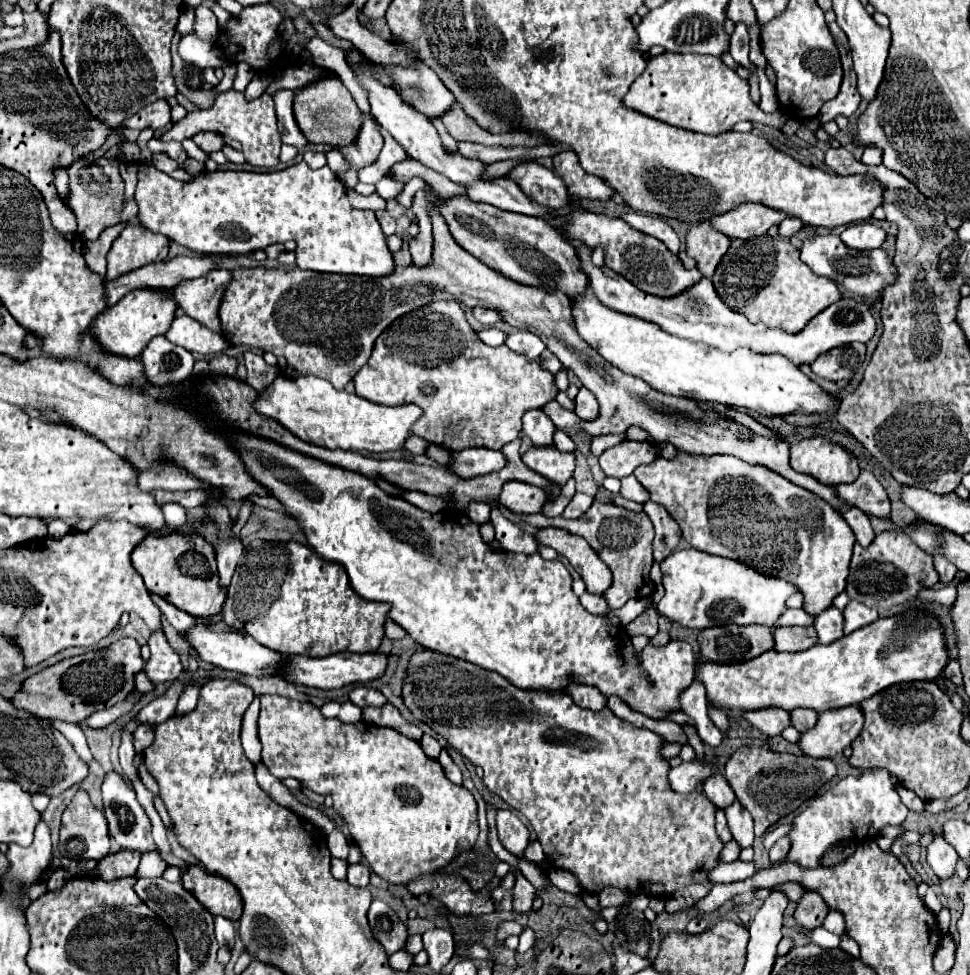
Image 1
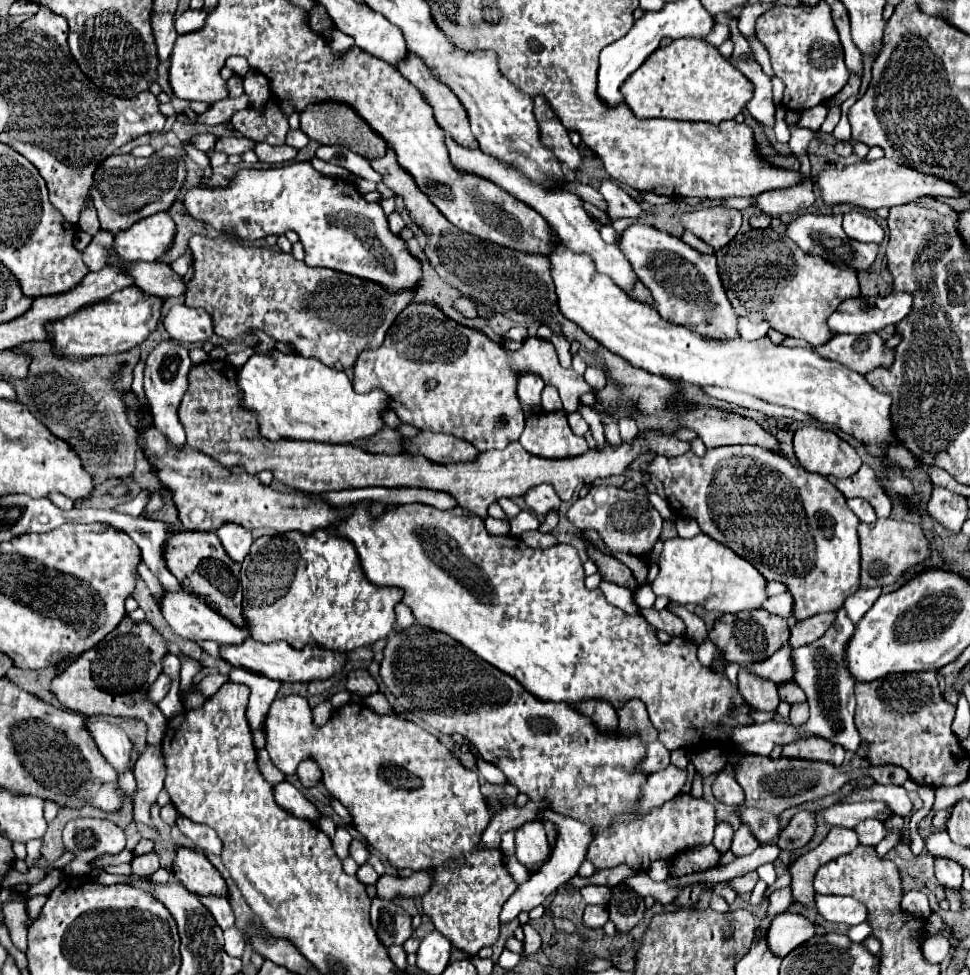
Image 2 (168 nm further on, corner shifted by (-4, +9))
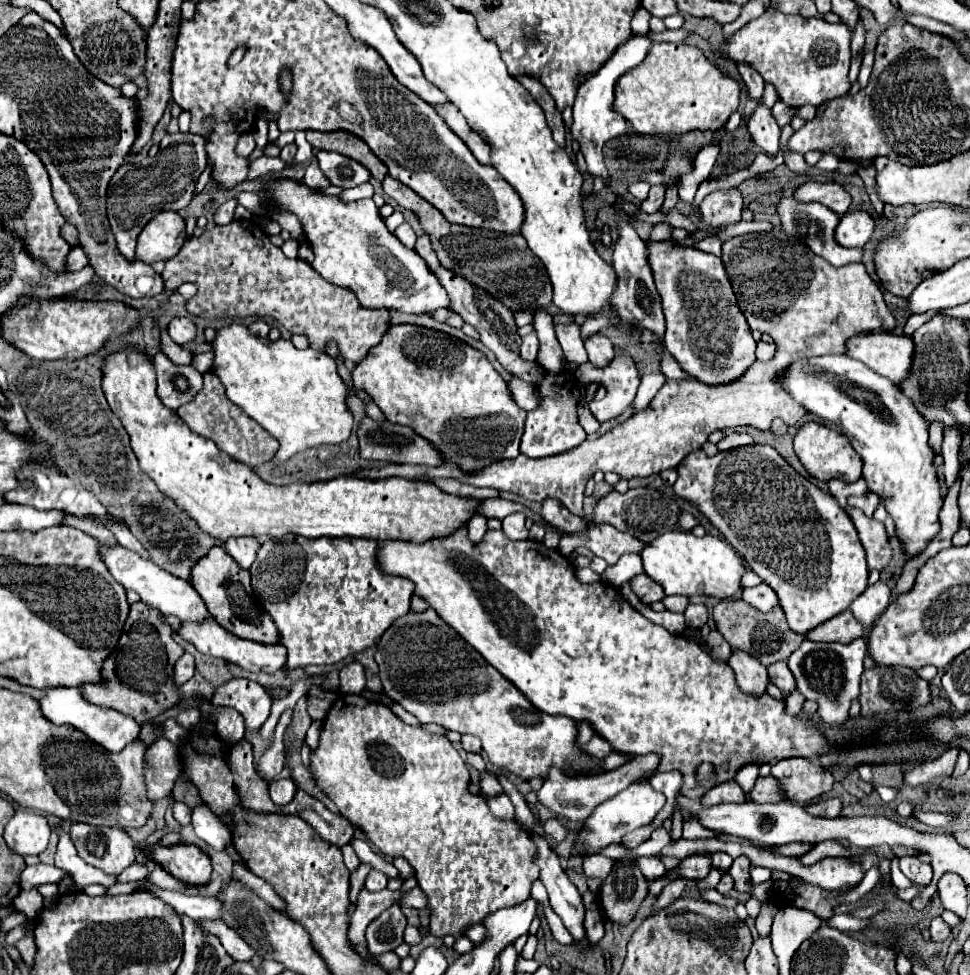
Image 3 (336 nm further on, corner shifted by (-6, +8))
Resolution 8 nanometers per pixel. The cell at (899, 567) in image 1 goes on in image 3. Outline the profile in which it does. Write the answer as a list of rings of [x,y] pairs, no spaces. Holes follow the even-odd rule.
[[[847,506],[847,512],[849,512],[849,516],[859,532],[859,540],[867,552],[869,570],[883,570],[893,558],[893,550],[891,550],[885,526],[881,522],[877,522],[875,518],[867,518],[861,510]]]

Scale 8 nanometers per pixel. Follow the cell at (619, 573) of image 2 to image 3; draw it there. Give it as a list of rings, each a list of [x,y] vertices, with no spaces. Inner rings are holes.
[[[645,574],[633,576],[629,580],[629,584],[631,584],[631,590],[639,596],[639,600],[643,604],[651,604],[651,602],[657,602],[657,600],[663,600],[663,596],[665,596],[663,588],[655,580],[645,576]]]

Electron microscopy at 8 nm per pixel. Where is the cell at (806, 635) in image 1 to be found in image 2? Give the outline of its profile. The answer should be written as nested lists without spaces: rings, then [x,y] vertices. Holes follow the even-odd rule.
[[[821,613],[821,615],[813,615],[811,619],[805,619],[805,621],[795,621],[791,627],[789,645],[801,647],[801,645],[809,645],[809,643],[817,641],[833,625],[835,617],[837,617],[835,613]]]

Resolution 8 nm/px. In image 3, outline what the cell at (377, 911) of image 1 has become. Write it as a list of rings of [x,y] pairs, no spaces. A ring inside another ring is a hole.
[[[397,904],[385,910],[381,916],[377,916],[365,930],[369,954],[379,956],[389,950],[395,950],[403,942],[405,926],[407,926],[407,918]]]

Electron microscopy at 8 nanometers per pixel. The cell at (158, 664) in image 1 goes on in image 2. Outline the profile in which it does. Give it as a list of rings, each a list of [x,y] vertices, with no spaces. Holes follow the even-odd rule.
[[[139,561],[139,565],[137,565],[137,571],[139,571],[139,575],[141,575],[141,579],[147,583],[147,587],[149,587],[149,591],[159,591],[159,587],[161,587],[161,583],[159,583],[159,579],[157,579],[157,575],[153,575],[149,569],[147,569],[147,565],[143,563],[143,561]]]

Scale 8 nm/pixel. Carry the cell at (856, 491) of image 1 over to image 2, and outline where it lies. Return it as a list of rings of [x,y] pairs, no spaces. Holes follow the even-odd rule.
[[[861,465],[861,469],[853,477],[847,477],[847,479],[827,477],[827,479],[845,495],[845,499],[853,499],[853,497],[867,499],[873,505],[877,517],[889,517],[891,515],[891,499],[879,487],[877,475],[869,465]]]

